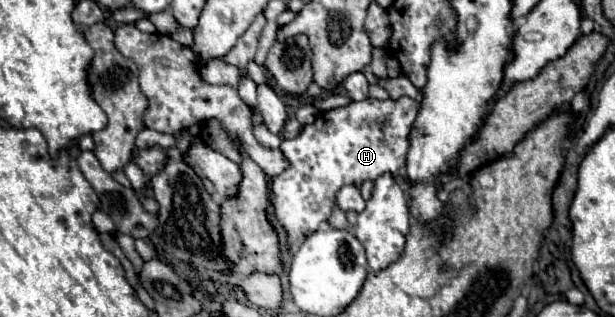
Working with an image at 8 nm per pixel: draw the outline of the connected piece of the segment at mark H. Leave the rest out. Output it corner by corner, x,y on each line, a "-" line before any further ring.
402,97
398,101
392,101
392,99
354,101
346,107
326,111
328,115
318,115
314,123
302,129
300,137
292,141
286,141
286,139
282,141
280,149
286,155
290,167
272,179
272,193
274,193
276,217
288,231
288,239
292,245
296,245
296,241
300,241
304,235
318,231
328,221
330,211
336,207
336,191
342,185
350,185
350,183
360,185
366,179
374,181
384,171
390,171
398,181
408,183
404,165
406,165
406,153
410,145
408,135
418,115
418,107
420,107
420,99
410,99
410,97

